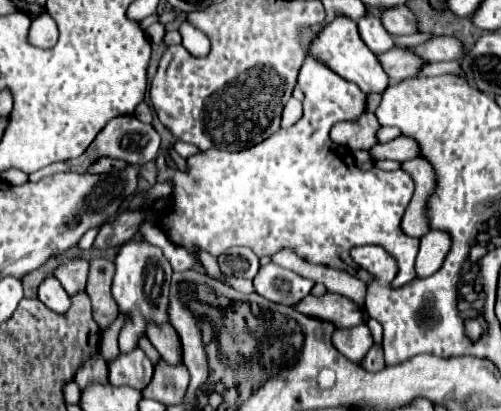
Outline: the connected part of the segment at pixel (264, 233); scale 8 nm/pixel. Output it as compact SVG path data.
M306 56L302 72L298 76L298 88L304 92L304 116L290 128L282 128L272 134L268 140L240 150L240 152L200 152L188 158L188 172L172 170L166 166L162 156L156 158L160 176L158 180L174 180L174 200L170 212L162 218L162 230L178 246L184 246L190 252L204 248L212 256L220 256L230 246L248 246L260 258L272 256L280 248L292 248L302 258L314 264L326 264L338 270L346 270L368 282L368 274L350 258L350 248L362 244L382 246L396 260L398 273L392 281L394 288L400 288L416 278L414 260L420 240L410 238L400 228L400 218L412 198L414 182L404 170L384 172L372 168L368 172L360 170L348 148L336 146L328 132L340 120L354 120L364 112L366 94L356 86L334 74L324 64L316 62L312 56Z

